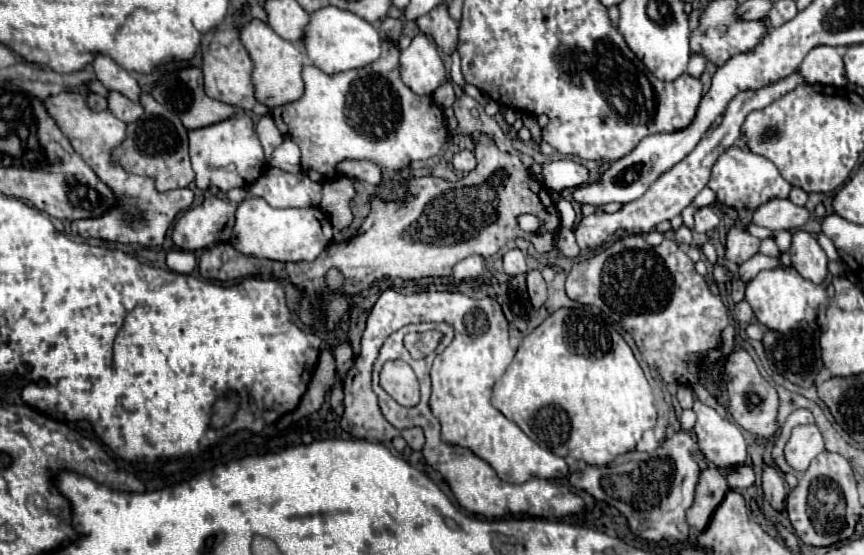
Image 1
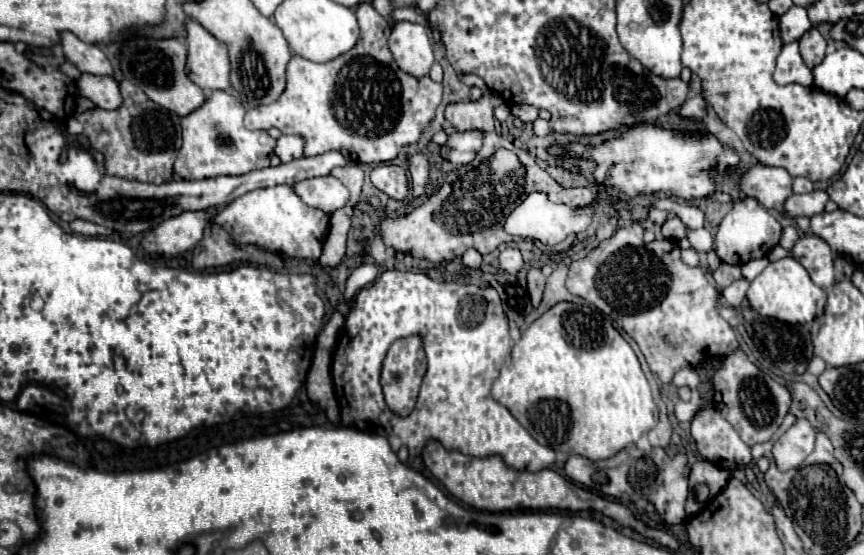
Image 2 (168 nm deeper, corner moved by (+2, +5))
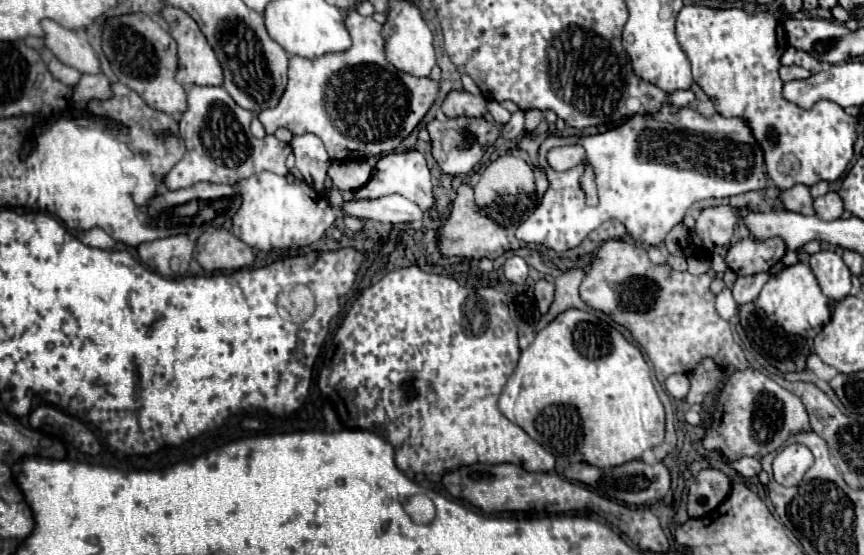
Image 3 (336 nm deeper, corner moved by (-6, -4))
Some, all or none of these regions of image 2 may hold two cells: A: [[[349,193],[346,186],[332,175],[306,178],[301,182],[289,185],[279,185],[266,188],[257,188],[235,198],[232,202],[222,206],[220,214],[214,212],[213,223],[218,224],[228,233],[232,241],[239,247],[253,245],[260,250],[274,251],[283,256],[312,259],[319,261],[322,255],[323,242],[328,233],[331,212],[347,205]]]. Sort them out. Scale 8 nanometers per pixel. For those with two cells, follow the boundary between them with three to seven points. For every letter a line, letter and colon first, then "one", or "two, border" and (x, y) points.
A: two, border (290, 186), (302, 202), (317, 207), (328, 214)

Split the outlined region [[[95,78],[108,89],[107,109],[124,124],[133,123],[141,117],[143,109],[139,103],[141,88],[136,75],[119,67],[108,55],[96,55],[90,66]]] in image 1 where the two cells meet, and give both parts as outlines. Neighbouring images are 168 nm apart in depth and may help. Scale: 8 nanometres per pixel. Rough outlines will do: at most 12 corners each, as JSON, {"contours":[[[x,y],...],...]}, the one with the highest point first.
{"contours":[[[96,55],[90,66],[109,92],[139,102],[136,75],[108,55]],[[117,91],[108,92],[107,109],[124,124],[143,109]]]}

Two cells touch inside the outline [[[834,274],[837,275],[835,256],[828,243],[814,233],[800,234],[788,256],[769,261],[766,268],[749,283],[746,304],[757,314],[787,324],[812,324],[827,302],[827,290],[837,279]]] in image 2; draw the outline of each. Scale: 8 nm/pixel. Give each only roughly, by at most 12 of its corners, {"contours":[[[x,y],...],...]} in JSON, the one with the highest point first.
{"contours":[[[800,234],[790,254],[825,290],[837,279],[835,256],[824,239]],[[791,254],[749,283],[746,304],[787,324],[812,324],[827,302]]]}

